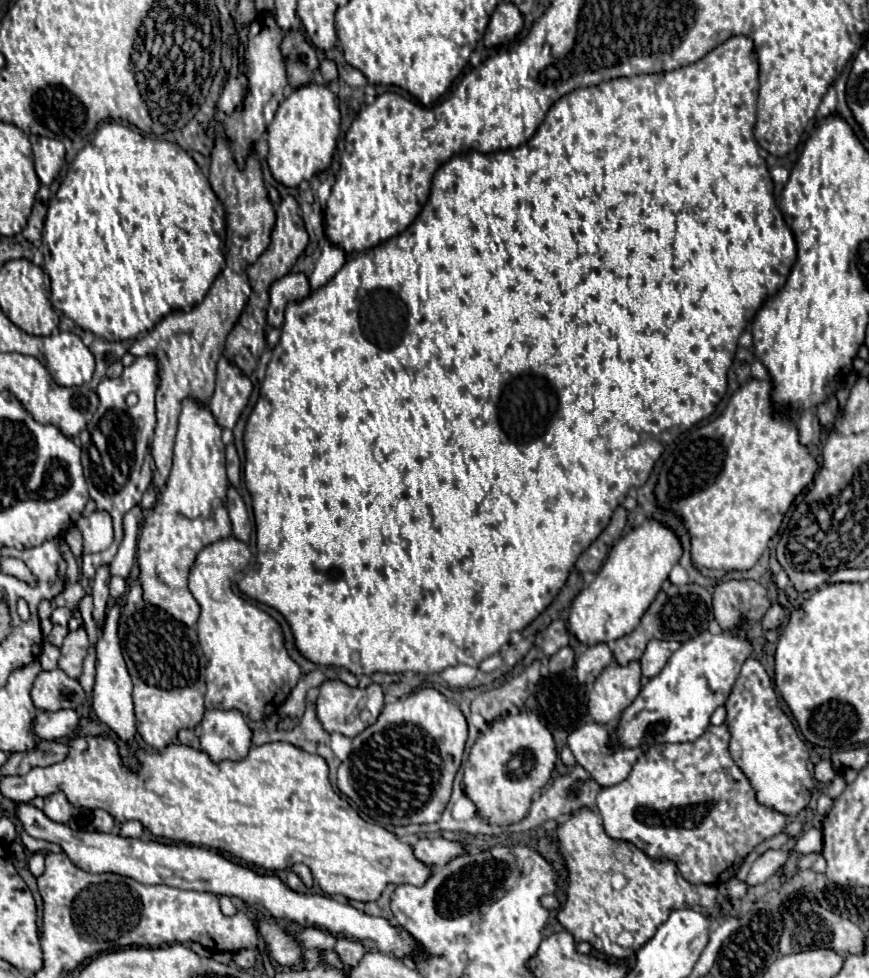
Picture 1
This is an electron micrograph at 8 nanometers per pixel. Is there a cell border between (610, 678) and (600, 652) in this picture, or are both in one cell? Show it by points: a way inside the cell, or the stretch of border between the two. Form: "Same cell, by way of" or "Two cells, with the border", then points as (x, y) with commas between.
Two cells, with the border (590, 689), (596, 678), (604, 671), (604, 668), (615, 663)

